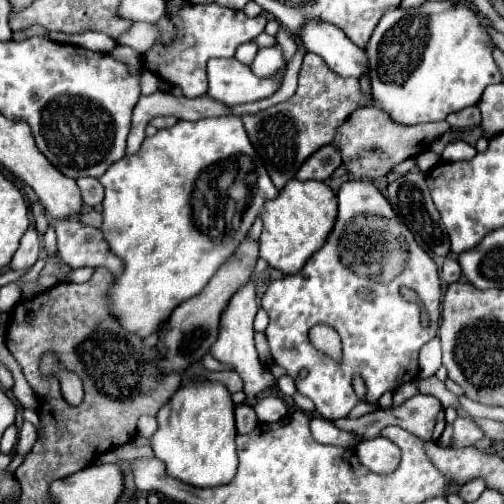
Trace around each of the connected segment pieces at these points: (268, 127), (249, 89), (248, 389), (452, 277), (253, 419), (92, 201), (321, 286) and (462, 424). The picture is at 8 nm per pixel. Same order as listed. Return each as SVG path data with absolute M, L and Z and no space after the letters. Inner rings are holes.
M307 53L303 67L299 71L297 91L291 99L277 103L255 115L241 115L249 141L263 159L273 185L277 189L285 187L285 183L295 177L297 167L301 167L301 163L311 153L315 153L323 145L329 145L335 137L335 131L359 107L361 101L363 93L359 89L357 79L345 79L337 75L325 65L325 61L319 59L319 55Z
M209 59L207 63L209 89L207 95L227 107L271 97L279 83L257 77L249 65L231 59Z
M249 281L241 287L241 291L237 291L227 307L221 313L221 323L219 323L219 337L211 347L211 355L221 361L221 363L229 363L231 367L235 367L235 371L239 373L239 377L243 379L243 391L247 395L257 395L263 389L267 389L269 385L275 383L275 377L264 365L259 363L255 345L253 345L253 317L257 313L257 303L255 303L255 283Z
M445 257L443 269L441 269L441 279L447 283L455 283L455 281L459 281L459 277L461 277L459 263L453 257Z
M241 403L235 407L235 421L237 421L237 433L249 433L257 427L257 415L255 415L255 409Z
M93 177L77 179L77 185L79 185L79 191L81 191L81 197L83 197L85 205L95 207L103 201L103 187L97 179L93 179Z
M345 181L337 193L337 201L337 221L325 245L309 257L297 275L273 281L261 299L261 307L269 315L269 327L265 329L265 335L273 361L285 369L285 375L295 381L297 391L309 397L315 403L317 413L329 421L347 417L347 413L359 401L375 405L385 391L395 391L403 383L415 381L419 377L417 355L419 349L437 335L441 305L441 281L435 261L417 245L413 233L403 221L399 221L381 191L371 181ZM401 287L415 291L419 301L405 301L399 295ZM423 317L429 321L427 327L421 325ZM317 323L327 323L341 335L341 361L331 359L311 345L309 329ZM301 369L309 371L307 379L299 379ZM355 373L359 373L367 385L367 395L363 399L359 399L351 387L351 377Z
M458 417L453 422L453 447L457 447L457 449L467 447L467 445L471 447L481 437L483 437L483 432L472 420Z

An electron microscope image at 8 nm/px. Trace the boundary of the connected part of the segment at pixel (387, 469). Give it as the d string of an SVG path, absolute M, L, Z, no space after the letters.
M377 437L371 441L361 441L357 445L357 457L361 465L377 475L389 475L397 469L401 461L401 451L395 443L385 437Z

